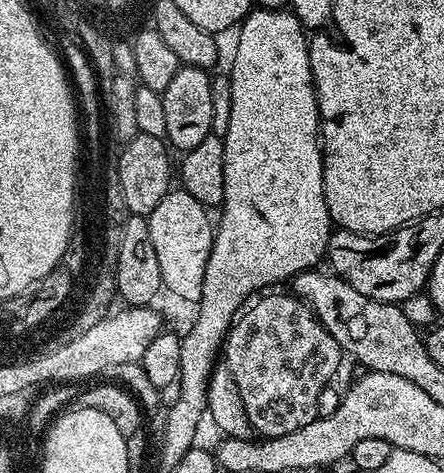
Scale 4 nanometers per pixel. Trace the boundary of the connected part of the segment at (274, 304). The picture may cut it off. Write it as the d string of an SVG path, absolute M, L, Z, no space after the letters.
M273 293L262 294L256 300L258 303L249 312L246 310L230 327L223 344L223 363L235 376L235 385L239 385L239 394L243 397L243 405L254 432L258 436L274 439L319 417L317 402L341 363L343 347L335 336L327 333L327 329L317 320L317 314L305 300L292 293L269 294Z

